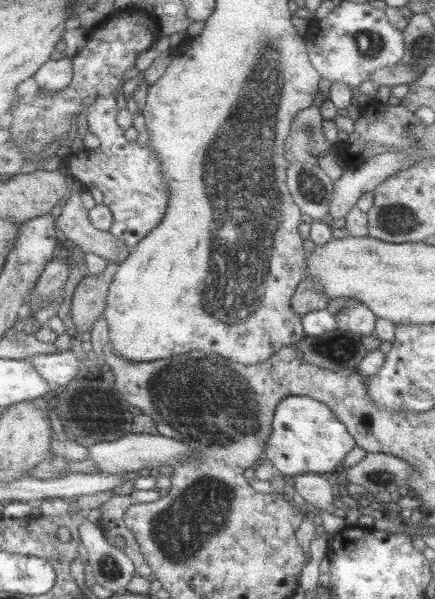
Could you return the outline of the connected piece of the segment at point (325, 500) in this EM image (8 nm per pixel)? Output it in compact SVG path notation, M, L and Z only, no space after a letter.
M325 474L297 475L295 489L306 502L313 504L317 509L326 510L329 515L334 514L343 518L346 516L346 512L334 503L341 491Z

